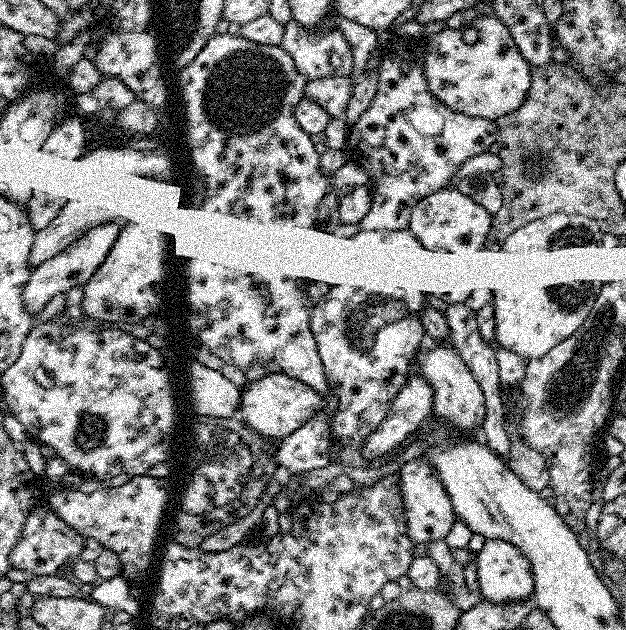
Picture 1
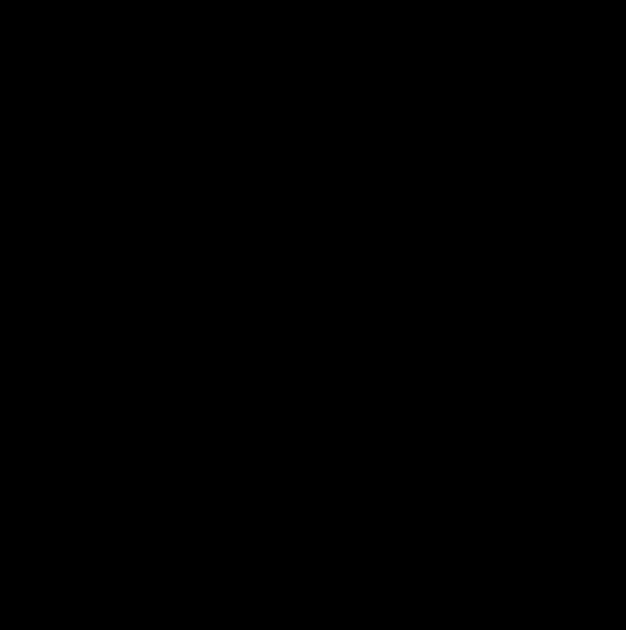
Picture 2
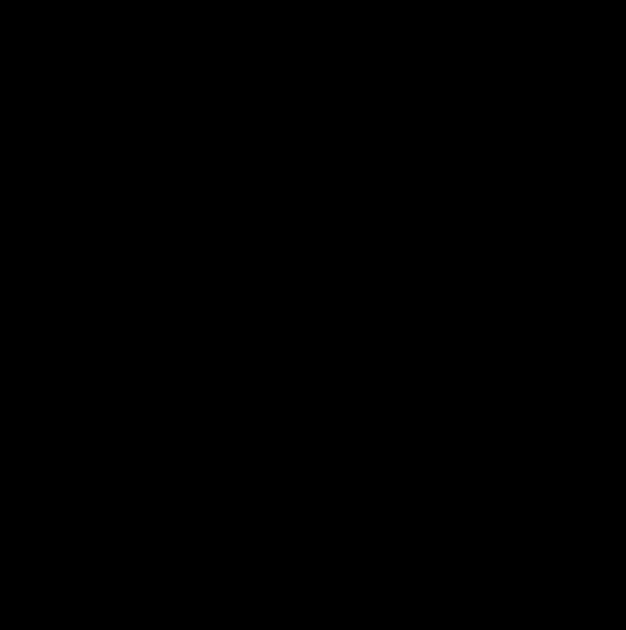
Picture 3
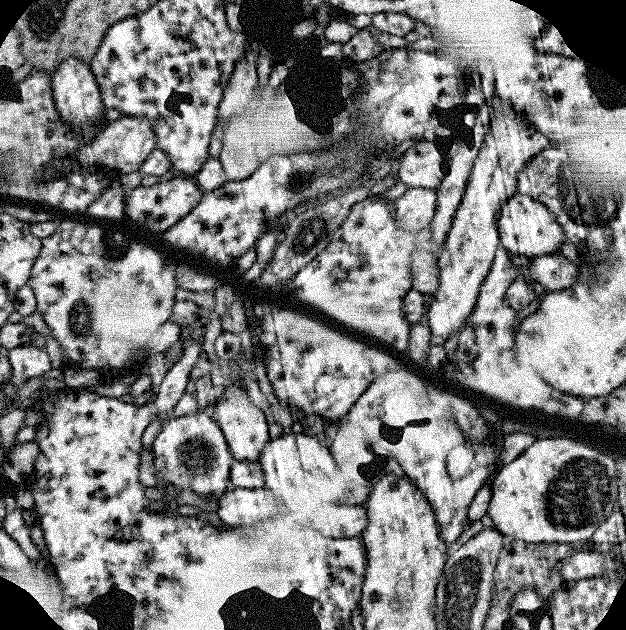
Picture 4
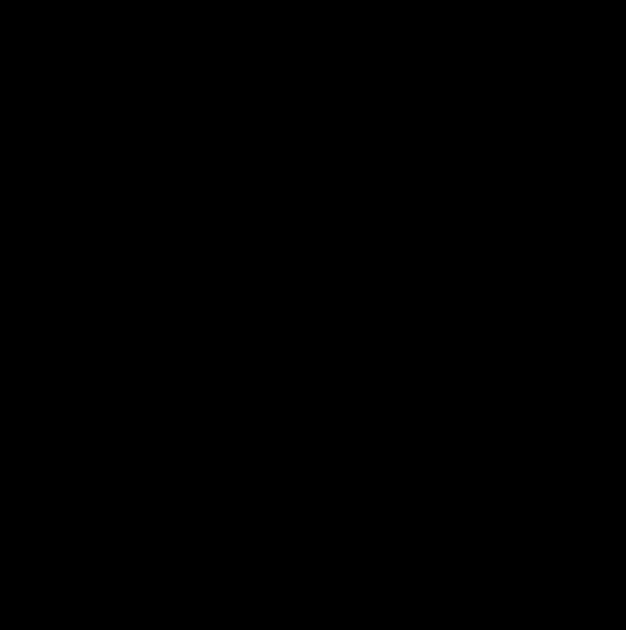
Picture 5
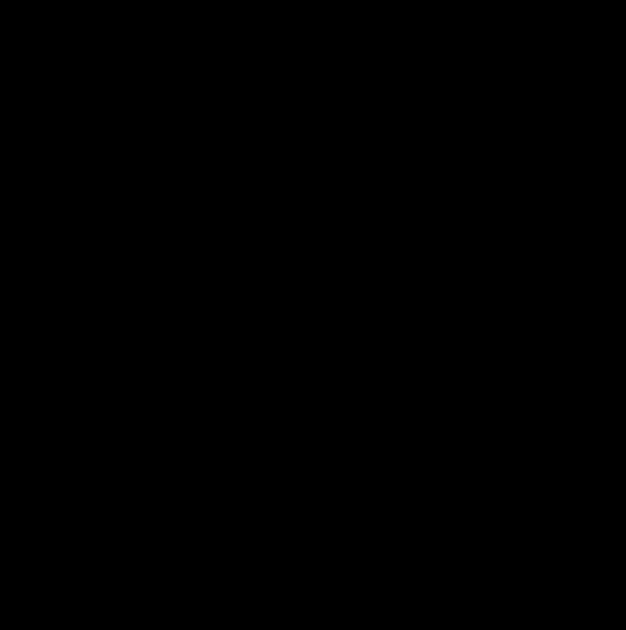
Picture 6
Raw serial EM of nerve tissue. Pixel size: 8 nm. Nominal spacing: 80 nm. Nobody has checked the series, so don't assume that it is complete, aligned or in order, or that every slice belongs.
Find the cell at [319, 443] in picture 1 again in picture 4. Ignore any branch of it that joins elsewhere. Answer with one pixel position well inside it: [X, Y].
[248, 506]

